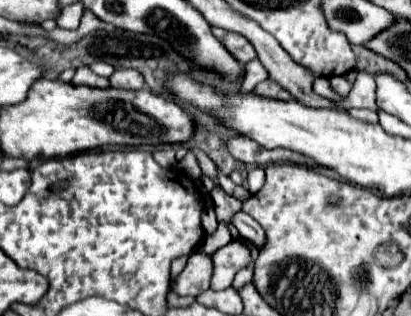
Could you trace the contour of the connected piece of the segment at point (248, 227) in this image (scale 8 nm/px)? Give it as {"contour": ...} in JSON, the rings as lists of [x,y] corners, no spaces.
{"contour":[[[240,211],[240,213],[236,213],[234,215],[234,227],[238,229],[238,233],[240,233],[240,237],[248,243],[248,245],[254,245],[256,249],[260,249],[260,247],[264,247],[264,243],[266,243],[266,235],[264,235],[264,229],[248,215],[248,213],[244,213],[244,211]]]}

